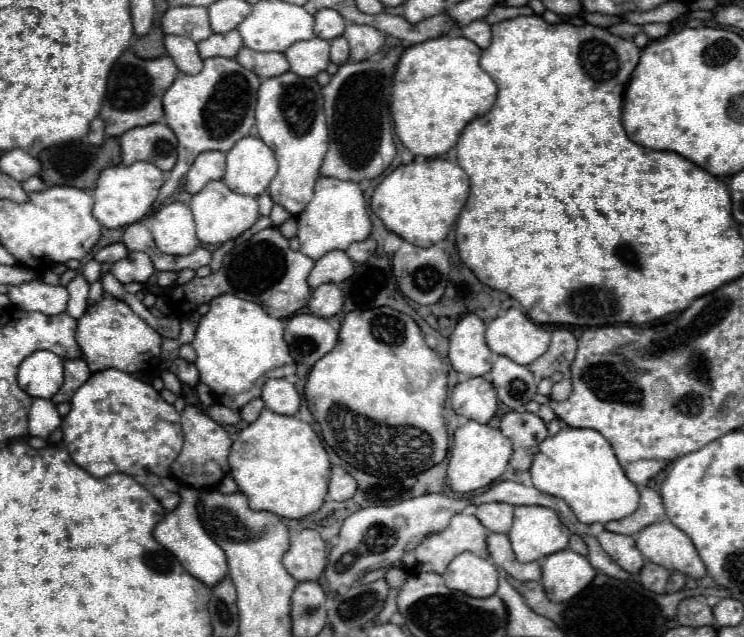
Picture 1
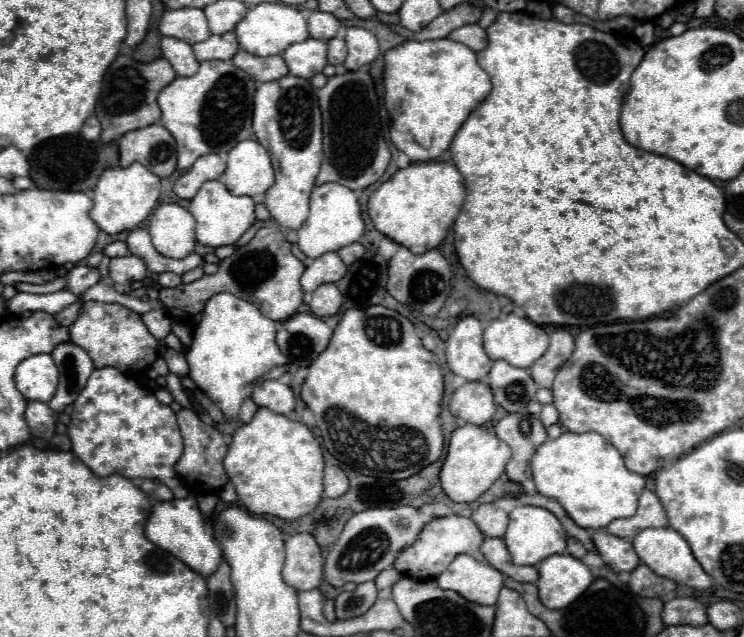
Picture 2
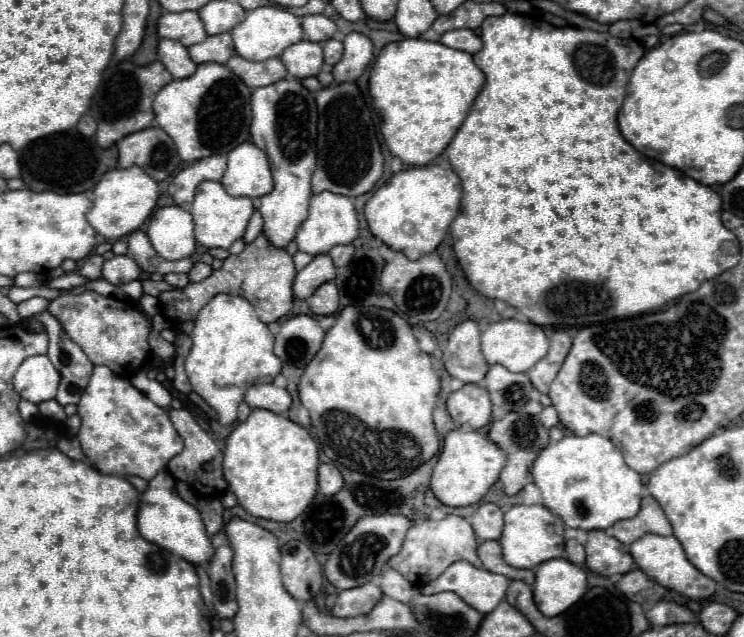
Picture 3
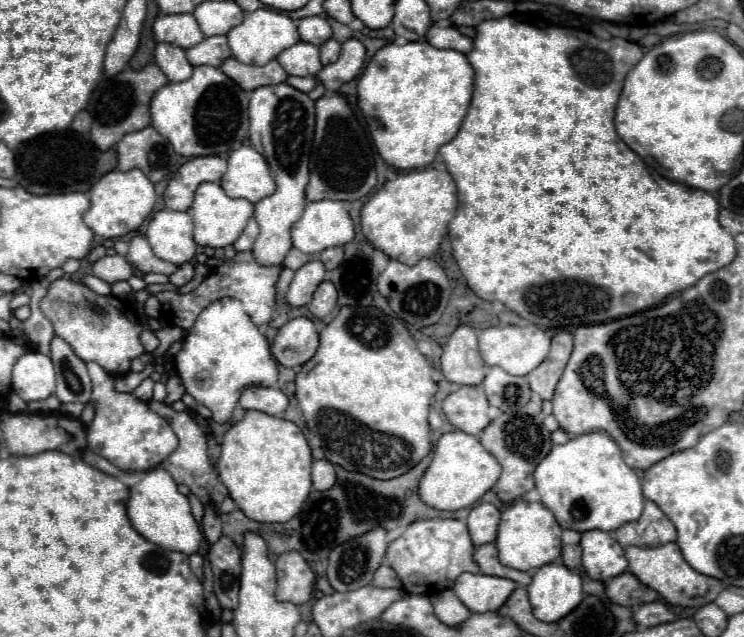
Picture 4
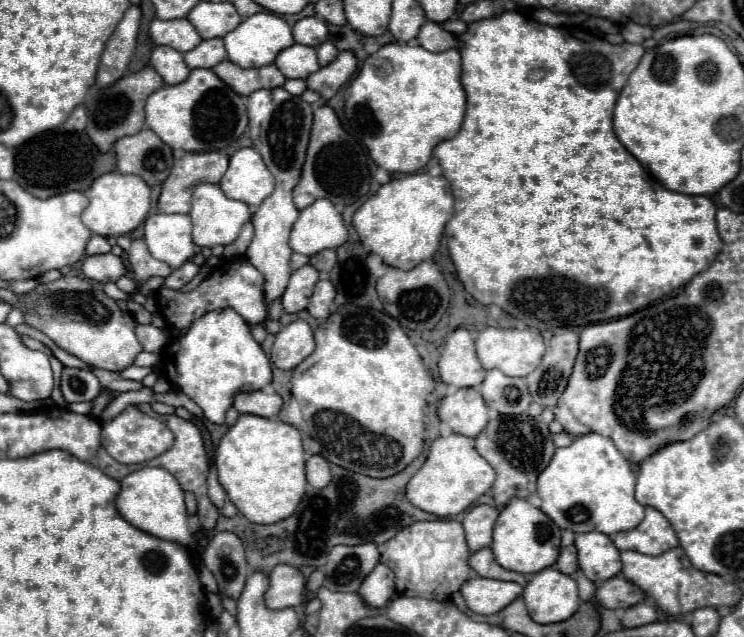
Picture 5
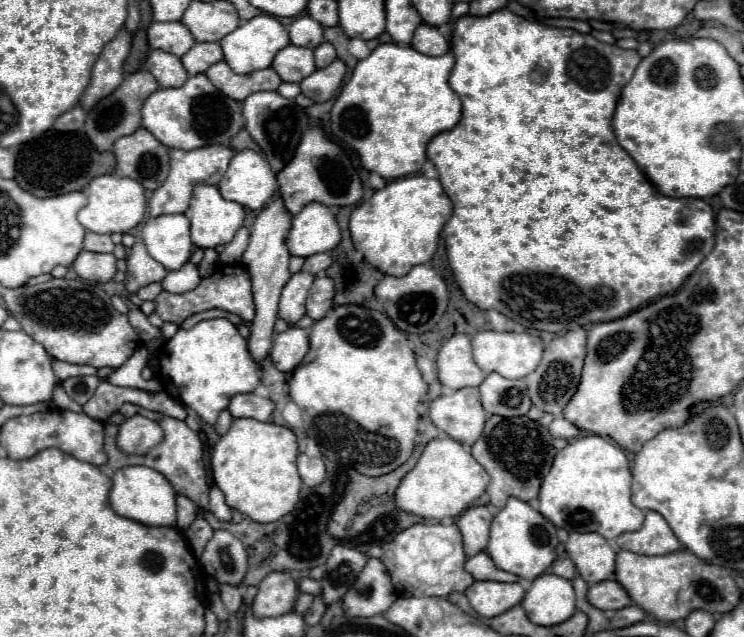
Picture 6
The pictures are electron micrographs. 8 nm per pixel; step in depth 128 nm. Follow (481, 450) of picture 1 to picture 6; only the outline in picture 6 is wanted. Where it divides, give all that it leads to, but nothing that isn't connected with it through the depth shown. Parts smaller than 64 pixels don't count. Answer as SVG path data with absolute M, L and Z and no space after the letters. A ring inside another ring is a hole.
M454 438L430 440L414 466L396 490L396 506L404 508L404 512L412 512L426 520L442 520L456 518L464 512L488 486L488 472L474 460L468 448Z

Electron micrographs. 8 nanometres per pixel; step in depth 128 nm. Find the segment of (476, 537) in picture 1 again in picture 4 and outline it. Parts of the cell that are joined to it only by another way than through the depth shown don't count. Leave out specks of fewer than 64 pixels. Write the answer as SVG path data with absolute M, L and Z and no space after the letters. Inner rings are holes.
M430 518L412 522L394 542L390 542L384 560L400 576L406 592L430 594L452 588L460 572L478 572L478 564L474 562L472 554L474 544L470 540L466 522L454 518Z

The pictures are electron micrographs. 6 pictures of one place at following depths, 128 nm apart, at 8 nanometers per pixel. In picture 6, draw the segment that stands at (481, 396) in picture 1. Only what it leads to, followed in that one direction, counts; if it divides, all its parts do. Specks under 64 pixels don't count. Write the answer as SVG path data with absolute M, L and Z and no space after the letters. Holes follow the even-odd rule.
M462 388L450 396L432 400L430 418L450 438L468 446L480 438L486 422L486 414L476 388Z

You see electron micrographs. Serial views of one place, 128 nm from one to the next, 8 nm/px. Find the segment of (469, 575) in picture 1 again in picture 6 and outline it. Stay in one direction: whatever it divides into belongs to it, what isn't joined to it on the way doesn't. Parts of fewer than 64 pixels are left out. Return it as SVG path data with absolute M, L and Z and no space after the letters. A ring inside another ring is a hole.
M474 582L466 588L466 598L476 614L492 618L520 604L524 598L524 588L518 582Z

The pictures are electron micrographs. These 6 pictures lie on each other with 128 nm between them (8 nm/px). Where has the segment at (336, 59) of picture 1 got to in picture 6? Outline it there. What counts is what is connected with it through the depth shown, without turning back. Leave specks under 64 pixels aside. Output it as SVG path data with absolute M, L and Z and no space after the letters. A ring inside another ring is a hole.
M322 42L314 50L314 58L316 58L318 68L326 68L328 64L332 64L332 60L336 60L336 50L334 50L334 46L330 42Z

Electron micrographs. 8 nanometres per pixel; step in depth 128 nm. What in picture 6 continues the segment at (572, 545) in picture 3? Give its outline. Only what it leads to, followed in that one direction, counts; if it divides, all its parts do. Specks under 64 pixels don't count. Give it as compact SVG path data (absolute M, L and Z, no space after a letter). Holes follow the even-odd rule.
M562 552L562 554L558 554L558 558L552 564L552 572L556 572L556 576L564 576L566 580L570 580L576 574L576 566L570 560L570 556L566 552Z

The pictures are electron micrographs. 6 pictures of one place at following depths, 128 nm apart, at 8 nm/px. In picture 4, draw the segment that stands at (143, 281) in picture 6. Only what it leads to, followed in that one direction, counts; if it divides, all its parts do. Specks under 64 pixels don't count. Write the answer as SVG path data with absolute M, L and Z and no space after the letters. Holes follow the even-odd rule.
M134 236L132 240L130 240L130 250L128 250L128 262L132 264L132 266L136 266L140 272L144 272L144 274L148 274L148 272L158 272L158 274L166 274L166 276L170 276L170 274L174 274L176 270L178 270L178 266L176 264L170 264L170 262L164 262L164 260L160 260L154 252L152 252L152 248L150 248L150 244L148 244L148 240L144 238L144 236Z

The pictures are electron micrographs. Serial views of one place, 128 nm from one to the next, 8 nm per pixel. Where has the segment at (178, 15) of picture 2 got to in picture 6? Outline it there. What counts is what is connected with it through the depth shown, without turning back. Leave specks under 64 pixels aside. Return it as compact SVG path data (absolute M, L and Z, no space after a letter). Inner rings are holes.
M152 22L148 28L148 44L182 56L196 44L196 38L182 22Z

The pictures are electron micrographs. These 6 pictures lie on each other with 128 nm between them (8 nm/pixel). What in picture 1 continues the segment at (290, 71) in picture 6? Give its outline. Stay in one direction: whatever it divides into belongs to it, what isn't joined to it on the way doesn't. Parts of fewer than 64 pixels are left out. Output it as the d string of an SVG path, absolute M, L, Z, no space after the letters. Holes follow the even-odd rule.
M322 38L296 42L284 52L284 56L288 58L292 72L304 78L312 78L318 72L326 70L330 62L330 44Z

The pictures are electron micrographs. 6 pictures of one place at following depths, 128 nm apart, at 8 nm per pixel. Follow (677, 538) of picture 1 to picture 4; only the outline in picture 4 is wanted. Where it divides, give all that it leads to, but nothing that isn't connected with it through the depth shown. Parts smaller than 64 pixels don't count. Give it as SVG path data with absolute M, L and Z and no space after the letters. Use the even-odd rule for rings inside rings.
M668 542L662 546L654 546L654 548L640 548L640 546L628 546L626 548L626 556L628 556L628 564L630 564L630 572L646 586L654 588L656 592L660 592L668 604L672 606L694 606L700 608L708 602L714 602L716 596L724 590L724 584L716 578L704 576L700 572L696 572L682 556L680 548L676 542Z

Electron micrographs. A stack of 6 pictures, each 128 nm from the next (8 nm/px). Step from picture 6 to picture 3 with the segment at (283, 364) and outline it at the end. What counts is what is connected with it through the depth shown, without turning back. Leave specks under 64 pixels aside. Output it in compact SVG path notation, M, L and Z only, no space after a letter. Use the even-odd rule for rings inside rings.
M306 314L292 316L282 322L276 334L274 352L282 362L304 368L320 350L324 336L326 330L320 328L316 318Z

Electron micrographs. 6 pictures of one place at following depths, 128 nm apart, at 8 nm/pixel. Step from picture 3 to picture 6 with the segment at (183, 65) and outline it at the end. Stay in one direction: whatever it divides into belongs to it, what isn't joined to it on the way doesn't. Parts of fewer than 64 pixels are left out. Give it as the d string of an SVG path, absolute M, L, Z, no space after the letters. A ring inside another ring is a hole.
M152 50L144 68L152 72L162 88L176 88L188 80L188 72L184 70L180 58L164 50Z

